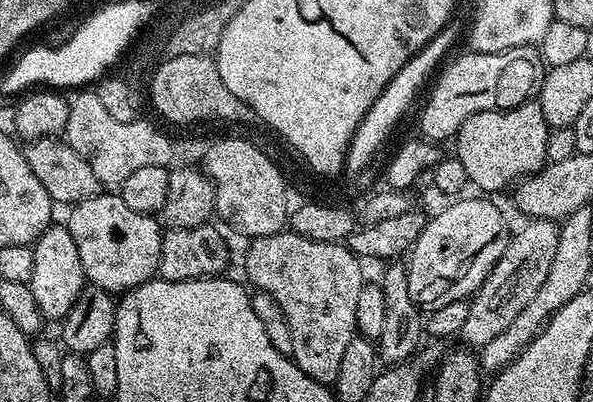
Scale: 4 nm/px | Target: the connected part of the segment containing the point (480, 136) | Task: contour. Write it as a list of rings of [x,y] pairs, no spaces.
[[[529,102],[513,108],[498,108],[494,112],[476,112],[462,122],[454,137],[454,155],[462,162],[469,185],[492,194],[499,188],[515,185],[523,177],[545,166],[548,123],[542,118],[539,103]]]

